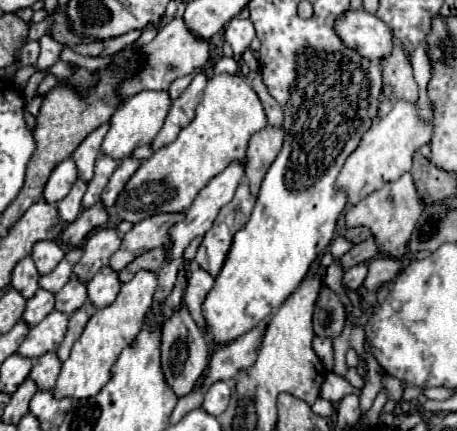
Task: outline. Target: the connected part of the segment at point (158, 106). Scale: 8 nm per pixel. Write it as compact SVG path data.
M138 92L134 94L130 100L126 100L110 118L110 130L104 136L102 142L102 154L114 158L114 160L124 160L132 154L134 148L150 144L152 138L158 134L162 122L164 122L164 114L168 114L168 106L172 104L168 92Z

